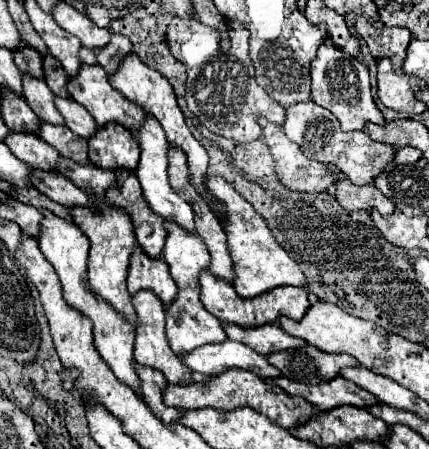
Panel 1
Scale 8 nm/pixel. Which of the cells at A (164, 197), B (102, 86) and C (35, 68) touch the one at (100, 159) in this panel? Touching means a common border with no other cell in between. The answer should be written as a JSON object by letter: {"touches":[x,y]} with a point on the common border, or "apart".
{"A":{"touches":[139,151]},"B":{"touches":[118,125]},"C":"apart"}

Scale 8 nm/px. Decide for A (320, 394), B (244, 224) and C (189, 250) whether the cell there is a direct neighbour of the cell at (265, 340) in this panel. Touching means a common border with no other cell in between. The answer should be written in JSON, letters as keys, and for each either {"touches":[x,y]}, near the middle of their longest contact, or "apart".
{"A":"apart","B":"apart","C":{"touches":[224,331]}}

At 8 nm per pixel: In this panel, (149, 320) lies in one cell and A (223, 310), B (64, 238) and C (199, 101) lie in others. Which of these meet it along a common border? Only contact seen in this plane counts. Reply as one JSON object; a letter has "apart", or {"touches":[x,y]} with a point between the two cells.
{"A":"apart","B":{"touches":[133,345]},"C":"apart"}

